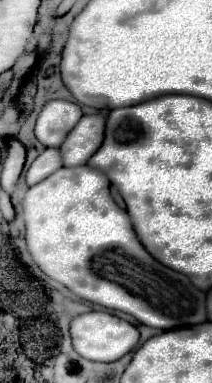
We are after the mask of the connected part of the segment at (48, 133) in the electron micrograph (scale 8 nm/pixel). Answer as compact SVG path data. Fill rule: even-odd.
M48 101L36 121L36 137L46 147L58 147L80 121L82 109L72 101Z

